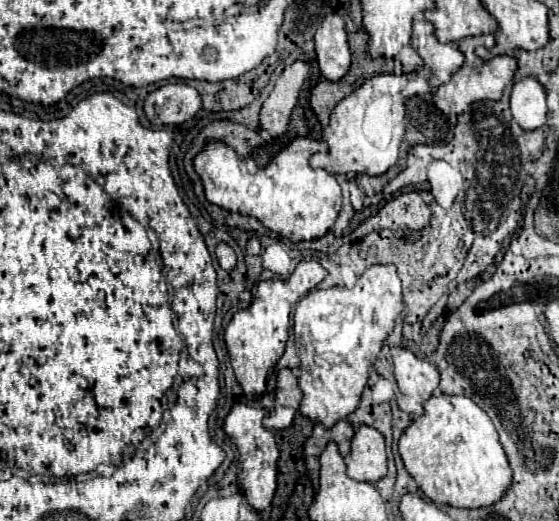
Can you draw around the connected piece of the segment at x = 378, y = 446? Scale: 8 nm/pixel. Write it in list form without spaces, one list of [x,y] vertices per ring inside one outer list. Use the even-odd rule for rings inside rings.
[[[360,426],[352,438],[352,452],[346,458],[348,476],[354,480],[376,484],[386,476],[386,444],[384,436],[372,426]]]

